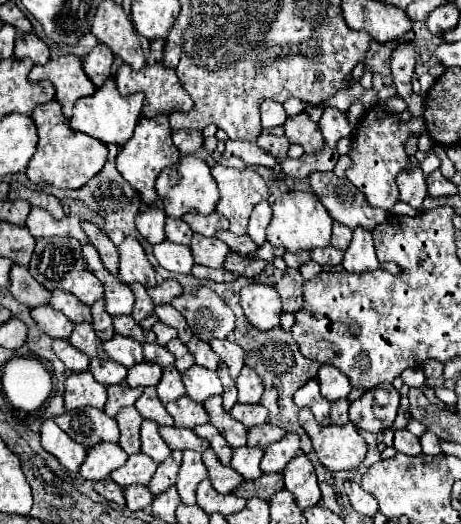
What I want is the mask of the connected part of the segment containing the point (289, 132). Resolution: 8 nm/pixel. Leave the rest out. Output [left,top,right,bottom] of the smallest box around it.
[284,112,324,154]

